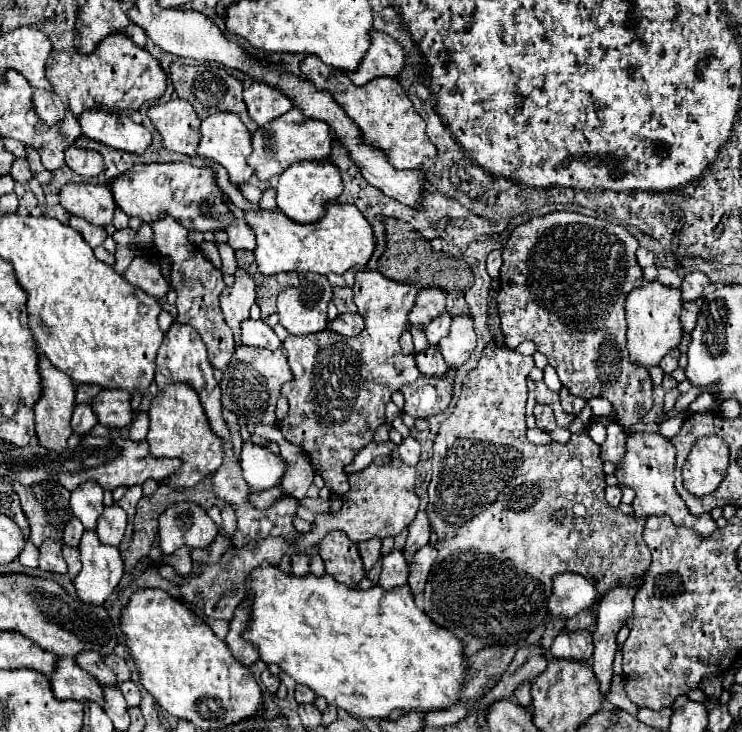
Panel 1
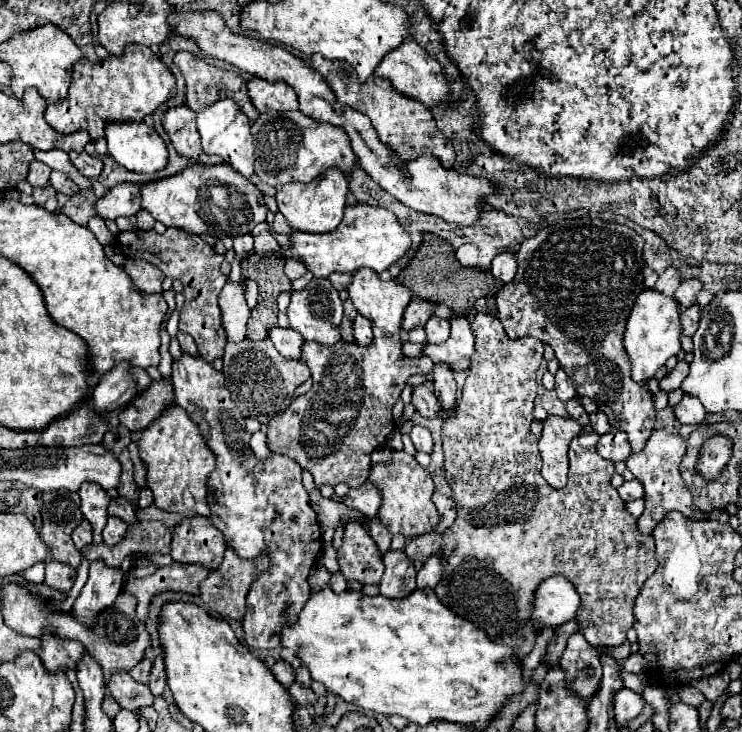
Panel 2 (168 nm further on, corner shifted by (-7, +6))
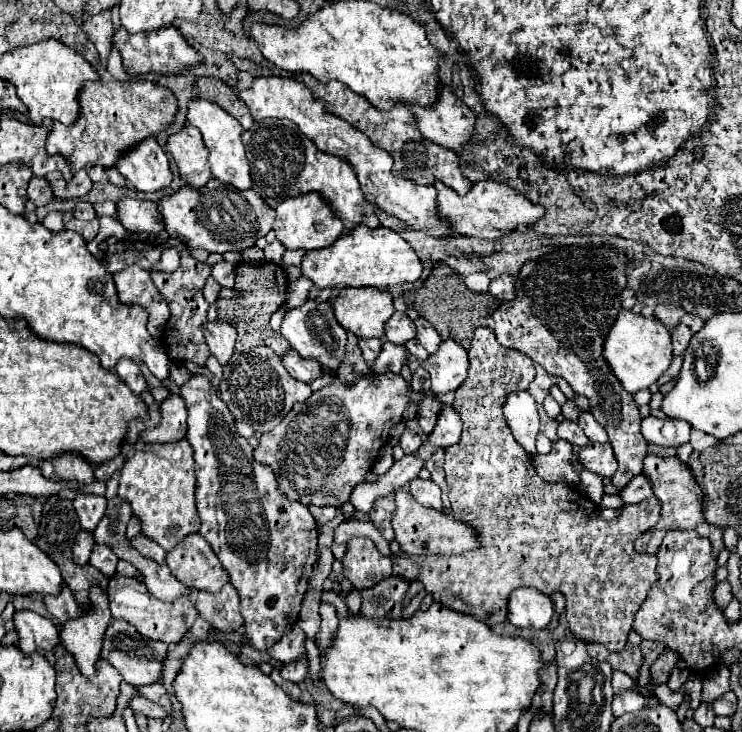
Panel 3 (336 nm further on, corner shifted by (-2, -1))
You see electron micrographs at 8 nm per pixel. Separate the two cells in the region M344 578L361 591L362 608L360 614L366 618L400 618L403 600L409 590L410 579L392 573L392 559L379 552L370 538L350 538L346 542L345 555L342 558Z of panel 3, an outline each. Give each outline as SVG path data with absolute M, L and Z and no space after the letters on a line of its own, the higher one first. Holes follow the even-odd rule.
M350 538L342 558L344 578L363 591L392 576L392 559L379 552L370 538Z
M392 574L373 586L361 591L360 614L366 618L400 618L403 600L409 590L410 579Z

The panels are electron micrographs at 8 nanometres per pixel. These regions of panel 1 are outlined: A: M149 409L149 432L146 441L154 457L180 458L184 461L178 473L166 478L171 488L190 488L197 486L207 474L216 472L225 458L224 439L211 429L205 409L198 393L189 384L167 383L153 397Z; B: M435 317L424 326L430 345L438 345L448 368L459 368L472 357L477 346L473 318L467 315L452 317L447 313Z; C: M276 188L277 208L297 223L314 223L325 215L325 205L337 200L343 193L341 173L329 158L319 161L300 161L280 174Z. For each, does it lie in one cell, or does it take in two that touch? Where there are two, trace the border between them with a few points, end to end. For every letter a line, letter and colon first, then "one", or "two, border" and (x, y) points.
A: one
B: two, border (453, 317), (448, 335), (438, 344)
C: one

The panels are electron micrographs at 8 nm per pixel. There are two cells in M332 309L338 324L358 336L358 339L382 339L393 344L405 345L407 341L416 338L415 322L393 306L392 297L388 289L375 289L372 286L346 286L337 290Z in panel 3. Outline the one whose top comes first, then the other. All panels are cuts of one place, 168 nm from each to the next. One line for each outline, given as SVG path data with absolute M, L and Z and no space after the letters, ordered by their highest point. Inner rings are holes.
M346 286L337 290L332 309L338 324L358 339L384 340L385 323L395 314L388 289Z
M395 311L395 314L385 323L384 340L405 345L407 341L416 338L415 322L405 313Z

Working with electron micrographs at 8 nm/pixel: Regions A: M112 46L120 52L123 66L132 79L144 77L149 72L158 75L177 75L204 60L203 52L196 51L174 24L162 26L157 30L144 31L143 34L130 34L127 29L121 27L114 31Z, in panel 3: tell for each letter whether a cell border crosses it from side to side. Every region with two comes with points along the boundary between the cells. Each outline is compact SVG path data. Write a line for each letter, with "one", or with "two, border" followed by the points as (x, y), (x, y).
A: one

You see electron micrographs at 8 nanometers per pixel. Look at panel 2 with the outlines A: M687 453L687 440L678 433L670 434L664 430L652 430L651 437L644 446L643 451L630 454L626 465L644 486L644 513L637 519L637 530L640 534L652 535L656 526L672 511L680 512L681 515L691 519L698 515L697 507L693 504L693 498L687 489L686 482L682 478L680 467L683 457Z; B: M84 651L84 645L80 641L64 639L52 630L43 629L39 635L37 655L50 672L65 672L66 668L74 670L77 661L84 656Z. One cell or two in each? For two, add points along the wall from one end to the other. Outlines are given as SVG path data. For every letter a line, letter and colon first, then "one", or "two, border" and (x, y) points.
A: one
B: one

